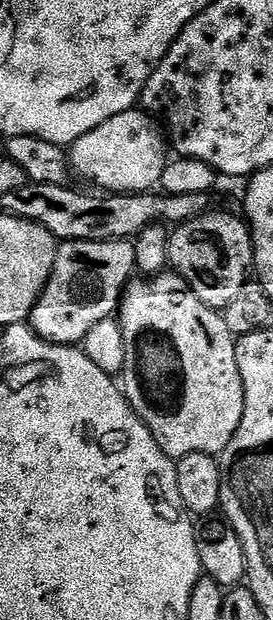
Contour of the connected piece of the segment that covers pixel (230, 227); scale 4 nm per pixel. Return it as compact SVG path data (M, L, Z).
M207 211L201 217L194 217L190 221L177 226L169 234L169 264L173 272L190 284L190 289L198 296L205 305L219 311L225 310L232 299L240 292L251 276L254 264L254 238L250 236L250 226L241 217L234 217L233 214L225 211Z

